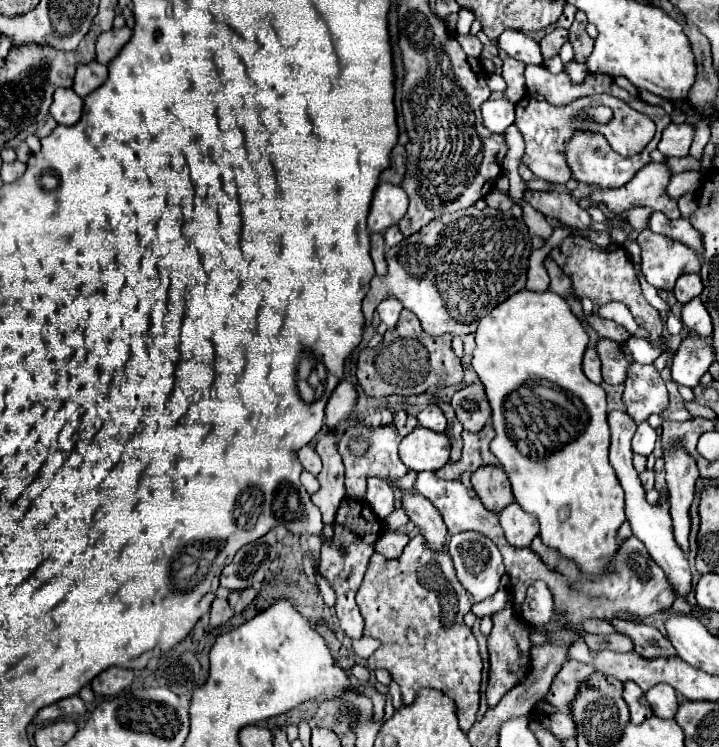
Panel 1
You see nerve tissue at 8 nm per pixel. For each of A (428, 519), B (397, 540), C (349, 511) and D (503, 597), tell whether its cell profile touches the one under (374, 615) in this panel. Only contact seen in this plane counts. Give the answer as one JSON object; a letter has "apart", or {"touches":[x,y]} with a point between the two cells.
{"A":{"touches":[428,548]},"B":{"touches":[396,557]},"C":{"touches":[357,592]},"D":{"touches":[470,602]}}

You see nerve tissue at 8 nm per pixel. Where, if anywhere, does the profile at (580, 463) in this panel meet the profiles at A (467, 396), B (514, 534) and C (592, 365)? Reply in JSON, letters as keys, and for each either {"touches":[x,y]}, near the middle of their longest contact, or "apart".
{"A":{"touches":[487,398]},"B":{"touches":[529,514]},"C":{"touches":[583,370]}}

